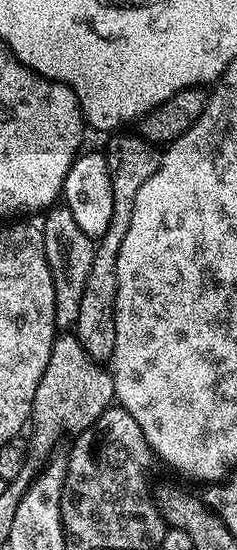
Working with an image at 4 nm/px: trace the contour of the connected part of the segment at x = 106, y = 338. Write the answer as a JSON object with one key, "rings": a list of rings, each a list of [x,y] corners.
{"rings":[[[117,133],[110,138],[114,139],[110,141],[109,151],[107,150],[109,172],[111,173],[111,197],[113,198],[111,225],[104,237],[96,244],[93,252],[91,273],[87,273],[87,285],[83,289],[82,299],[79,300],[79,317],[77,318],[77,326],[75,328],[79,345],[83,345],[87,357],[93,359],[98,365],[108,364],[115,353],[113,302],[117,296],[117,254],[119,253],[119,245],[123,245],[123,237],[127,237],[127,225],[131,225],[131,209],[135,205],[135,193],[139,193],[139,188],[142,187],[143,181],[147,181],[147,177],[151,177],[151,173],[155,173],[155,169],[161,164],[158,148],[150,143],[148,139],[141,138],[140,134],[137,133],[133,133],[133,135],[121,134],[125,133]]]}

